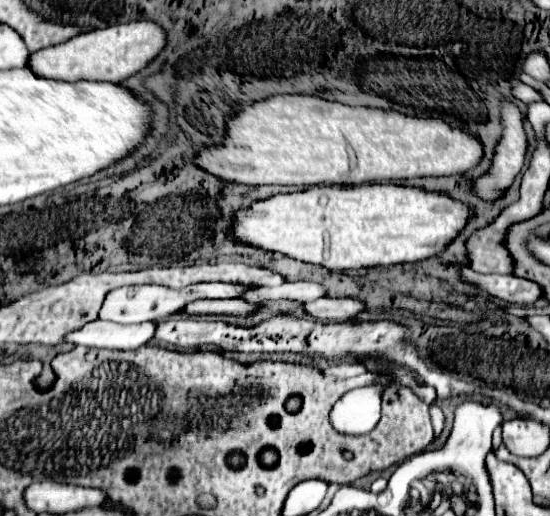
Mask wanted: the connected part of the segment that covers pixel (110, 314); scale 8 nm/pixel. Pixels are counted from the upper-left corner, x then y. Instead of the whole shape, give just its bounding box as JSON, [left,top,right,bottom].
[99,283,245,323]

